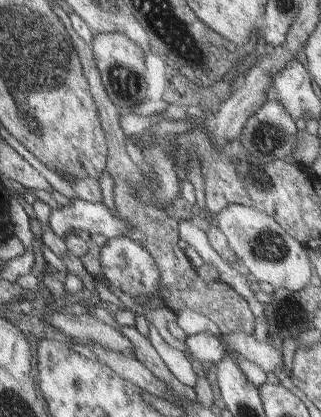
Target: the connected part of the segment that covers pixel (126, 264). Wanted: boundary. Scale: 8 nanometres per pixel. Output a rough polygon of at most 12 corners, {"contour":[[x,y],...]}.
{"contour":[[113,237],[101,258],[105,278],[137,298],[158,290],[147,248]]}

